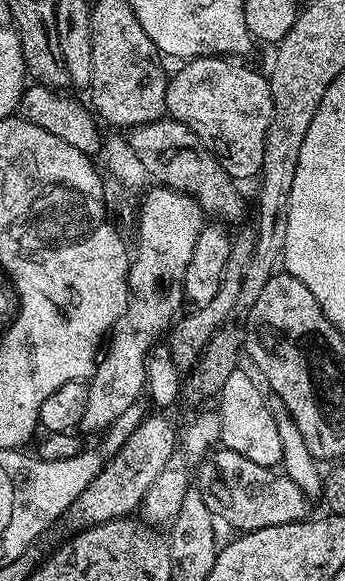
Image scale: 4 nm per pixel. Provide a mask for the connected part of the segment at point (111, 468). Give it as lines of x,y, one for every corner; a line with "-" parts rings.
161,414
146,415
141,426
129,436
124,446
121,446
117,454
108,457
104,463
102,472
81,492
81,495
69,508
64,516
64,525
68,525
70,531
82,531
85,528
91,528
93,525
104,524
105,521
124,519
131,512
135,511
142,505
144,494
148,492
149,486
152,485
153,479
161,474
165,468
166,462
175,452
177,443
177,428
174,428
172,422

